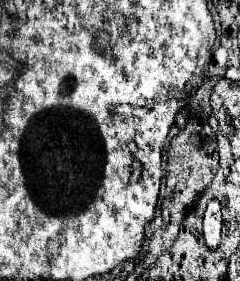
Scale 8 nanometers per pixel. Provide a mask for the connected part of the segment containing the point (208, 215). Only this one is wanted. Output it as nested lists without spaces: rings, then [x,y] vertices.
[[[211,199],[207,209],[205,209],[205,215],[203,215],[203,237],[205,237],[205,243],[209,247],[217,247],[219,245],[221,225],[223,225],[221,203],[217,199]]]

